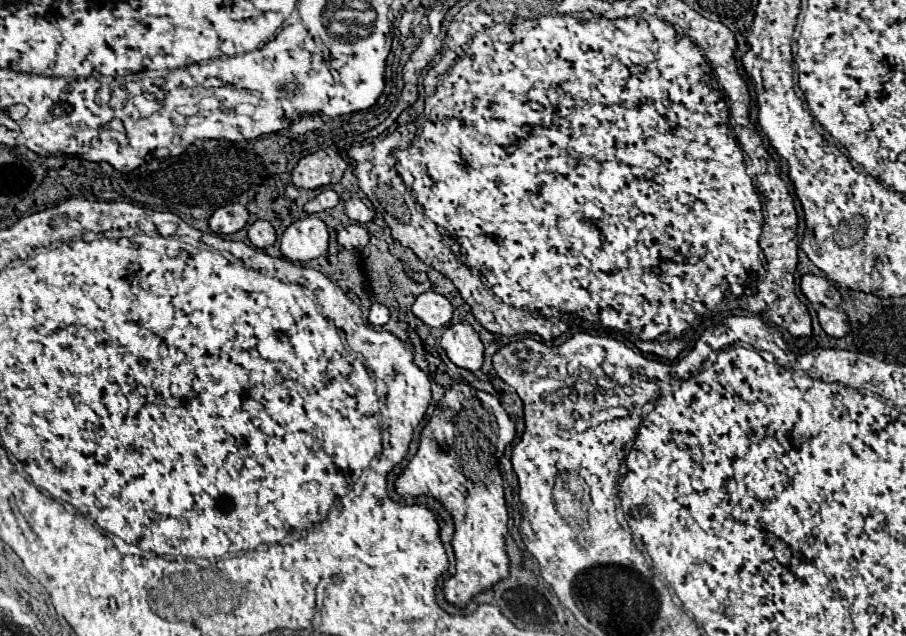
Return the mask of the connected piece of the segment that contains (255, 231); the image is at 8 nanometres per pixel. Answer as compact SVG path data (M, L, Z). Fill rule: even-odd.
M257 220L251 228L249 228L249 240L255 248L259 250L265 250L269 246L275 244L277 236L275 236L275 230L271 226L271 222L265 222L265 220Z

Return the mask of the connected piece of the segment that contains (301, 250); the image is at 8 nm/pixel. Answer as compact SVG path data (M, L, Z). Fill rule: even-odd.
M309 216L293 222L281 238L281 252L293 262L307 262L327 252L327 226L323 220Z

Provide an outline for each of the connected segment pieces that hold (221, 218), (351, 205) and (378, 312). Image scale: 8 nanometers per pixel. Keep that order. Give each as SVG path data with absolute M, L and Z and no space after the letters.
M227 204L223 208L217 208L213 216L209 218L209 228L215 234L233 234L241 230L249 220L249 212L241 204Z
M351 196L351 198L345 202L345 214L347 214L351 220L359 222L359 224L367 224L367 222L371 222L373 216L375 216L375 212L373 212L371 208L367 208L367 206L361 202L359 196Z
M373 304L369 310L369 324L371 326L383 326L389 320L389 310L383 304Z

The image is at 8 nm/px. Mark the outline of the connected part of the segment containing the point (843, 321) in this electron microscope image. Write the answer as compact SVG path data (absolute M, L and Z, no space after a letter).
M821 306L817 310L817 316L819 316L819 322L821 322L821 328L833 336L833 338L843 338L847 332L849 332L849 320L847 320L847 314L841 310L841 308L825 308Z

